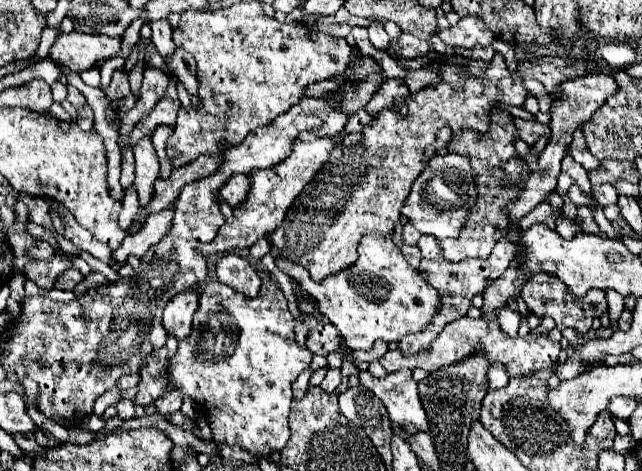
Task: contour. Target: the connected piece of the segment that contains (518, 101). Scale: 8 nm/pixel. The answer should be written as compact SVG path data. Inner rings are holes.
M500 53L492 61L474 61L462 55L438 55L440 63L424 65L436 69L442 81L430 83L418 93L410 93L406 103L406 115L400 113L400 103L390 109L382 109L372 127L366 127L360 135L350 135L342 149L332 151L332 159L322 167L320 175L304 189L304 193L288 211L284 223L272 231L270 245L274 245L282 259L302 265L310 271L314 281L322 281L342 269L348 269L358 259L358 243L364 235L380 233L390 237L396 223L400 221L400 209L404 207L411 187L428 162L424 161L424 151L434 143L436 131L440 127L450 127L452 137L464 129L478 135L488 131L490 113L496 103L522 107L532 95L524 87L524 79L538 79L548 95L560 95L560 85L564 81L600 73L596 59L584 55L578 59L562 55L546 55L534 61L518 61L518 69L510 71ZM386 153L384 163L380 163Z

